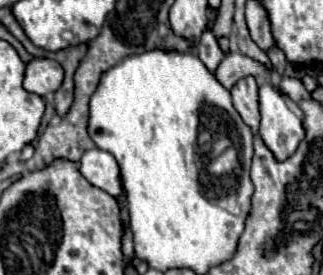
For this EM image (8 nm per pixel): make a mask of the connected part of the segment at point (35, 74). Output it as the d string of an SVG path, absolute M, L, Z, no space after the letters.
M33 58L25 68L23 88L39 96L55 92L61 86L61 82L63 82L63 68L59 66L57 60Z

